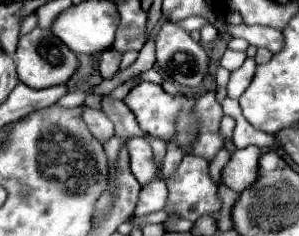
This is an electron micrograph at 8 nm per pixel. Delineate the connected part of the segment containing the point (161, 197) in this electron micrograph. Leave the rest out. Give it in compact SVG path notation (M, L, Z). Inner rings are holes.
M155 180L147 186L143 186L143 190L139 194L135 216L143 216L143 214L163 210L165 202L167 202L167 186L165 186L163 180Z

